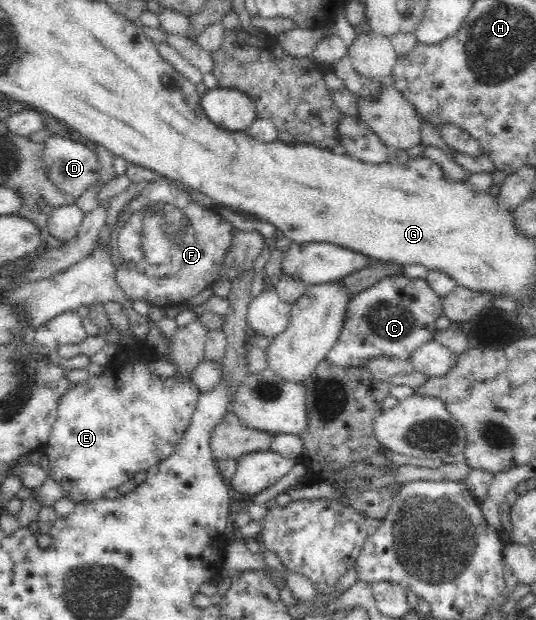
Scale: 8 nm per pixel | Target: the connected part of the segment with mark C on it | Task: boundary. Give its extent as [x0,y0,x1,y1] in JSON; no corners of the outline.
[326,273,442,367]

